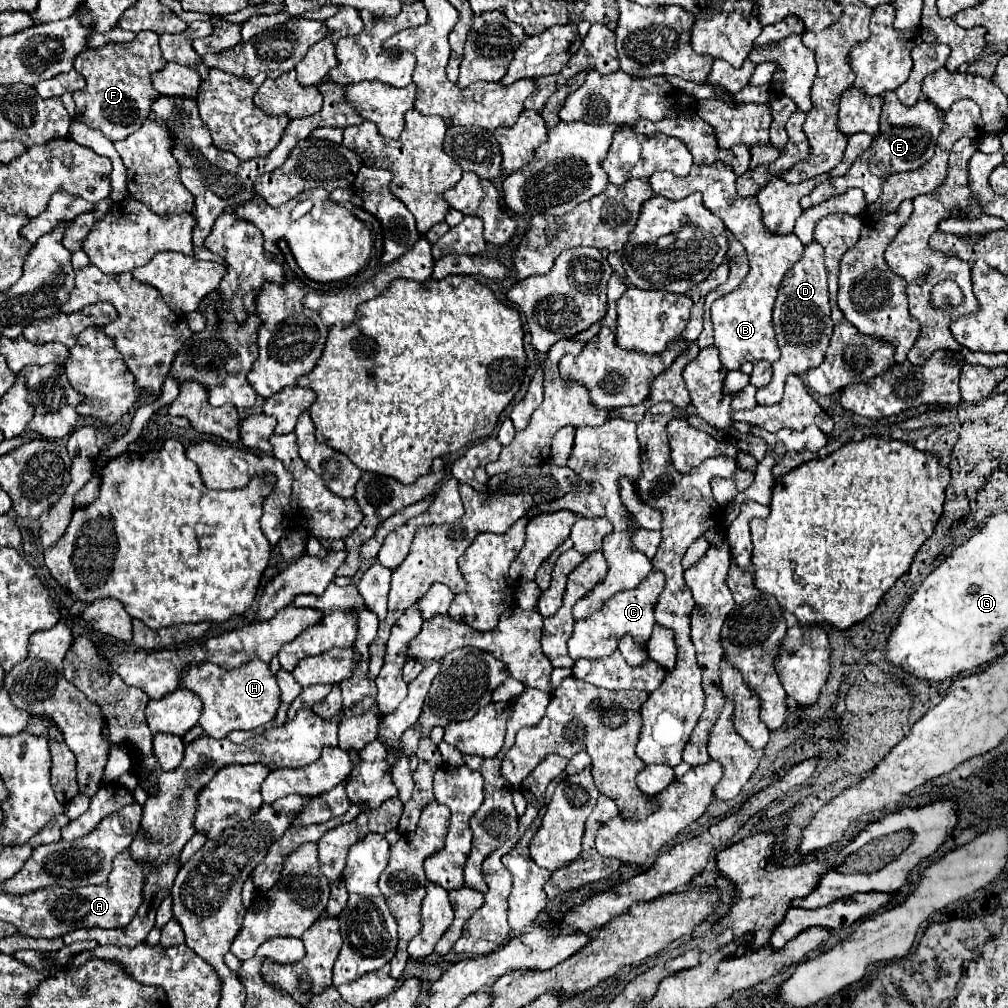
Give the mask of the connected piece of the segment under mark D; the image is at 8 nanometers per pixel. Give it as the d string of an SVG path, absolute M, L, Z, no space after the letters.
M812 242L804 248L804 256L792 266L786 278L780 284L778 298L774 304L774 330L776 342L780 348L780 358L772 364L774 376L772 382L756 392L758 404L778 404L784 394L784 384L790 374L802 374L810 368L816 368L824 362L824 354L828 342L832 338L832 318L830 318L830 304L828 304L828 284L826 284L826 270L822 262L822 246Z

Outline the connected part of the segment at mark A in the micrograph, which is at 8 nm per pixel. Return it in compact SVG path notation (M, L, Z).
M130 848L114 858L110 878L102 886L84 888L62 888L50 886L36 890L24 898L26 914L14 926L20 934L32 938L58 938L62 934L74 932L76 928L118 928L126 926L142 904L142 886L146 886L146 876L156 870L154 862L134 860Z

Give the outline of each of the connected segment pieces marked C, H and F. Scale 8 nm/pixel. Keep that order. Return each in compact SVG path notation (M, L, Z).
M652 570L648 574L648 578L644 582L640 582L636 588L614 594L614 598L610 598L600 612L588 616L582 622L576 622L574 624L574 634L568 640L570 658L572 660L580 660L580 658L600 660L600 658L606 658L616 650L618 640L624 634L632 634L634 642L646 644L650 640L652 626L654 626L654 606L656 606L658 596L660 596L662 590L664 590L664 576L662 576L662 572Z
M258 658L234 670L224 670L210 662L190 666L182 678L182 686L200 696L204 710L198 724L204 728L204 734L212 738L226 738L232 730L256 730L268 724L280 706L276 676L270 672L270 666Z
M144 30L138 32L132 42L116 44L108 42L100 48L86 48L76 60L74 68L84 76L86 88L80 90L80 96L74 96L76 116L82 124L100 130L108 140L126 140L136 132L150 114L150 106L156 100L156 90L152 88L150 74L152 70L162 70L166 60L160 54L158 34Z

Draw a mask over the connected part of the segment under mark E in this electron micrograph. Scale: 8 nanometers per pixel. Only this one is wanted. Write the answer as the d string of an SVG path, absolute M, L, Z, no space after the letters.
M886 92L882 98L884 98L884 106L882 106L882 116L880 116L880 134L874 138L872 146L860 154L860 158L852 164L852 168L844 176L832 176L826 182L818 184L808 196L804 196L800 200L800 206L804 210L836 194L842 194L848 188L860 188L866 194L866 202L870 204L880 196L880 186L890 174L918 170L934 156L934 148L936 148L938 134L942 128L942 118L944 118L934 108L934 104L930 104L928 100L920 100L916 102L916 106L908 108L900 104L894 92Z

